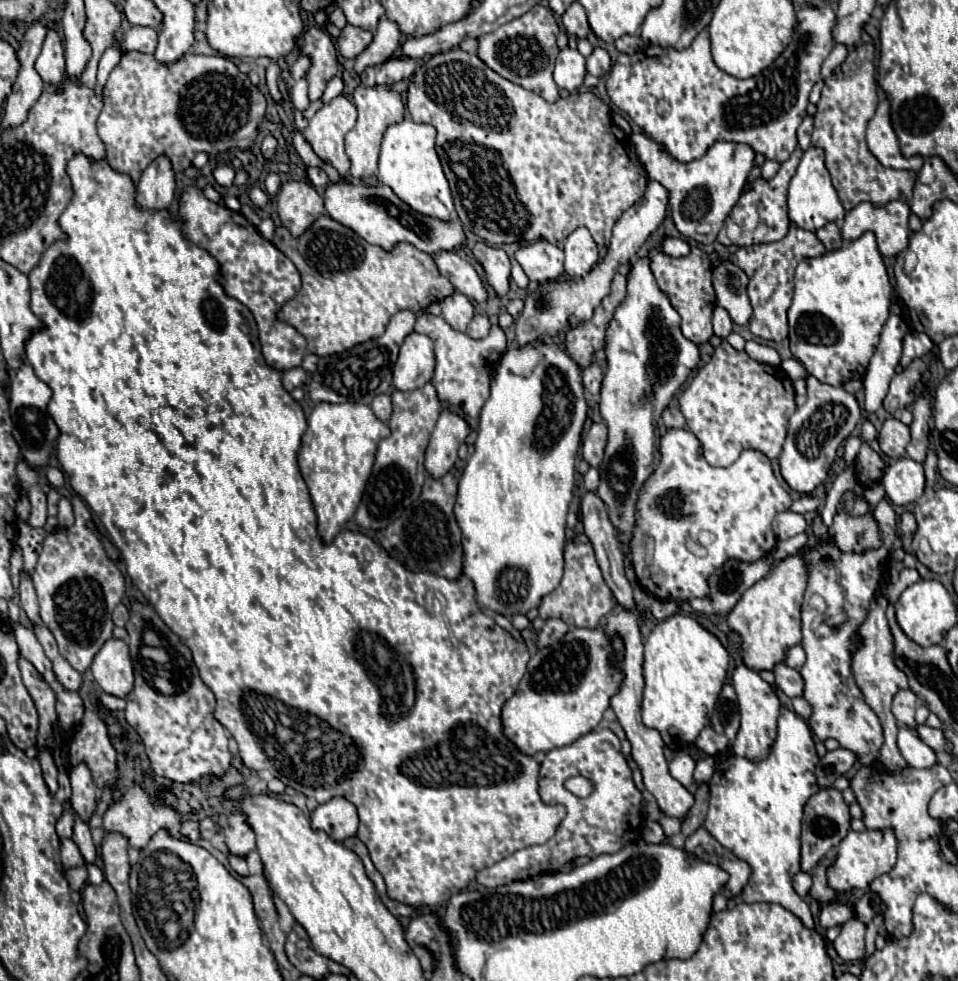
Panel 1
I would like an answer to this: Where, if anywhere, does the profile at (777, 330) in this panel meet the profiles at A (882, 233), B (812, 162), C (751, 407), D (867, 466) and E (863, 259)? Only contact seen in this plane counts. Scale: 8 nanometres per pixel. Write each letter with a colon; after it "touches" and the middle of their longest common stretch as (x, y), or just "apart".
A: apart
B: touches (803, 228)
C: apart
D: apart
E: touches (793, 288)

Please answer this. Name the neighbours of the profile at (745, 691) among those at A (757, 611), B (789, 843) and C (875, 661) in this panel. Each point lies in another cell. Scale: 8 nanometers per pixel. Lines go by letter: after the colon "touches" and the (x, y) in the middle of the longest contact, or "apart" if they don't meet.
A: touches (748, 667)
B: touches (771, 746)
C: apart

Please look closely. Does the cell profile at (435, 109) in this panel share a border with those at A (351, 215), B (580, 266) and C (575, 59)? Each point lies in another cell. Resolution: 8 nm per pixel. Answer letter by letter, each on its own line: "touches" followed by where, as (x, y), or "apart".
A: touches (459, 222)
B: touches (589, 233)
C: touches (573, 91)

